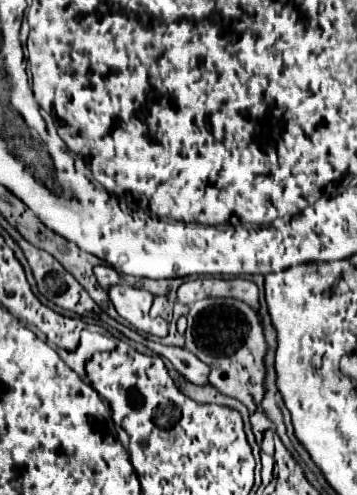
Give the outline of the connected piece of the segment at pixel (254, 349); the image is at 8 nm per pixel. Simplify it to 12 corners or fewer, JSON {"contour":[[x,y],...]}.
{"contour":[[205,298],[187,314],[185,346],[221,394],[255,412],[265,392],[257,312]]}

